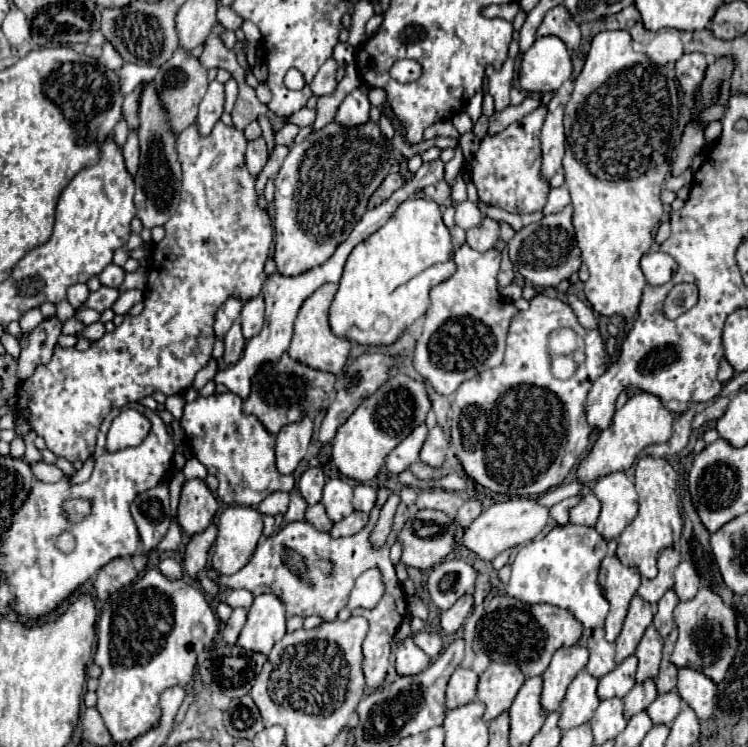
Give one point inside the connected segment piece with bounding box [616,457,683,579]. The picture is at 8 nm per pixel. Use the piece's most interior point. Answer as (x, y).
(658, 525)

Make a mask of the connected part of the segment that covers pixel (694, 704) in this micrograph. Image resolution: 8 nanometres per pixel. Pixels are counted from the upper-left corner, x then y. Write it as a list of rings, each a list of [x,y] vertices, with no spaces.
[[[682,667],[678,671],[678,695],[688,703],[700,721],[706,721],[713,715],[716,707],[717,685],[714,685],[700,671]]]

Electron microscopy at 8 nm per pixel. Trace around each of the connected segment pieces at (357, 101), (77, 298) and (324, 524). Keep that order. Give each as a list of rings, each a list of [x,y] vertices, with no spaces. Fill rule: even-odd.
[[[356,87],[342,101],[334,121],[338,125],[342,125],[342,127],[358,127],[358,125],[368,123],[368,119],[370,119],[370,101],[368,101],[368,95],[360,87]]]
[[[78,283],[78,285],[70,287],[70,291],[68,291],[68,301],[70,301],[70,305],[72,305],[74,309],[78,309],[78,307],[82,307],[82,305],[86,303],[88,295],[90,295],[88,287],[82,285],[82,283]]]
[[[322,503],[308,505],[308,509],[306,509],[306,521],[310,525],[314,525],[318,531],[330,531],[330,527],[332,527],[332,521],[328,519]]]

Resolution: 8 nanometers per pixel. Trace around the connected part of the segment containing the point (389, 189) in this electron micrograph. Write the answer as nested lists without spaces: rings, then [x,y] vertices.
[[[390,173],[384,181],[382,181],[382,185],[374,191],[374,195],[370,197],[370,203],[368,203],[368,209],[372,209],[372,207],[376,207],[376,205],[380,205],[382,201],[386,201],[396,189],[400,189],[404,185],[404,179],[402,179],[402,175],[400,173]]]

